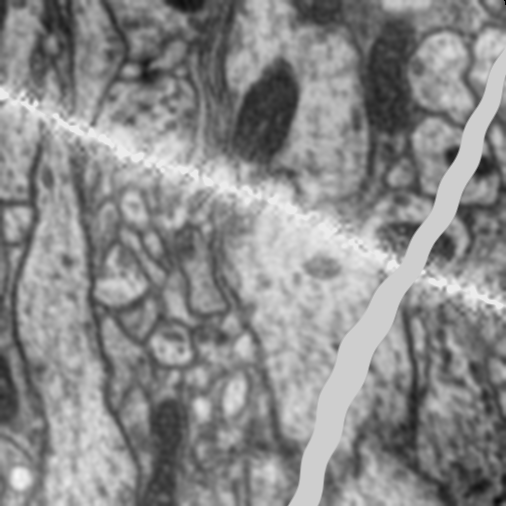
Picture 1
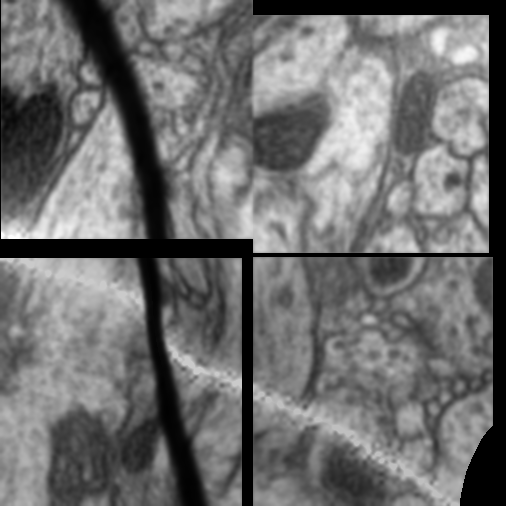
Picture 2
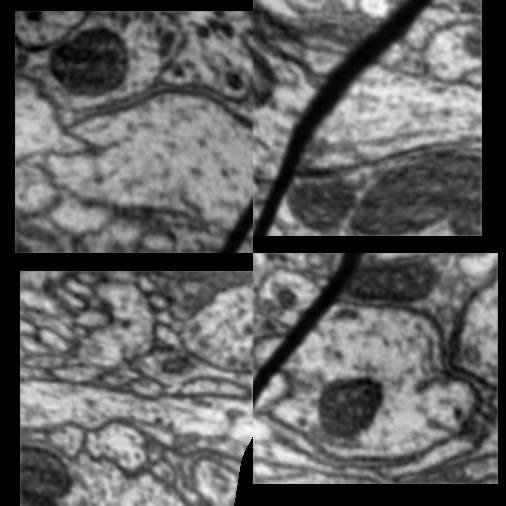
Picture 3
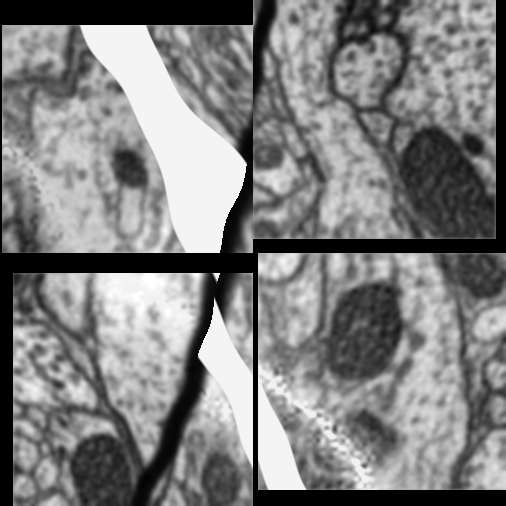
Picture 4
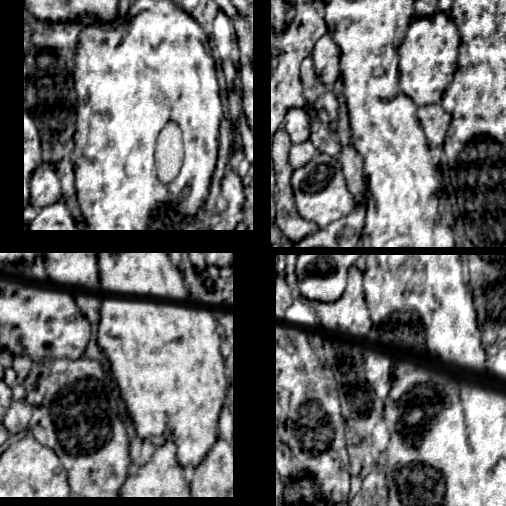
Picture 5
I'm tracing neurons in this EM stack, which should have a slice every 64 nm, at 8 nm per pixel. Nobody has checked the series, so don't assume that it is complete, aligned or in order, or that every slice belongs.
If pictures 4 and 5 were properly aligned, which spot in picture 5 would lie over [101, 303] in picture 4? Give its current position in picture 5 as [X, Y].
[106, 274]

